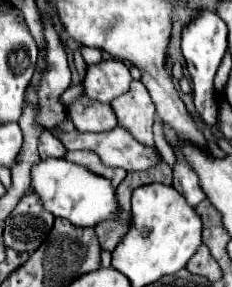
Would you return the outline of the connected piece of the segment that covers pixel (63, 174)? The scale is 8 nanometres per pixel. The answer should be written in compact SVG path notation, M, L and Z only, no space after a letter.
M42 159L32 167L32 191L40 197L44 209L48 209L54 217L68 219L78 227L94 227L96 223L114 217L114 209L118 209L116 193L108 179L90 173L88 169L62 161L62 159Z

